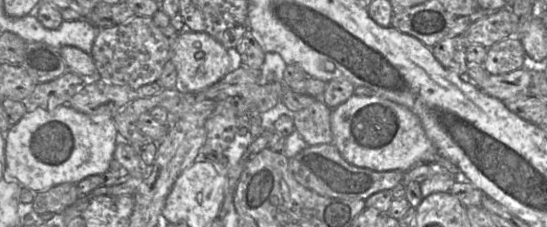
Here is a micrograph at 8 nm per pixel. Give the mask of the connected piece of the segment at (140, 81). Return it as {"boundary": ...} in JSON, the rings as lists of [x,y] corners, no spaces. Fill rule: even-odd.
{"boundary":[[[134,16],[125,24],[98,30],[91,56],[101,80],[132,90],[159,82],[164,65],[170,60],[170,50],[162,30],[155,25],[153,18]]]}

